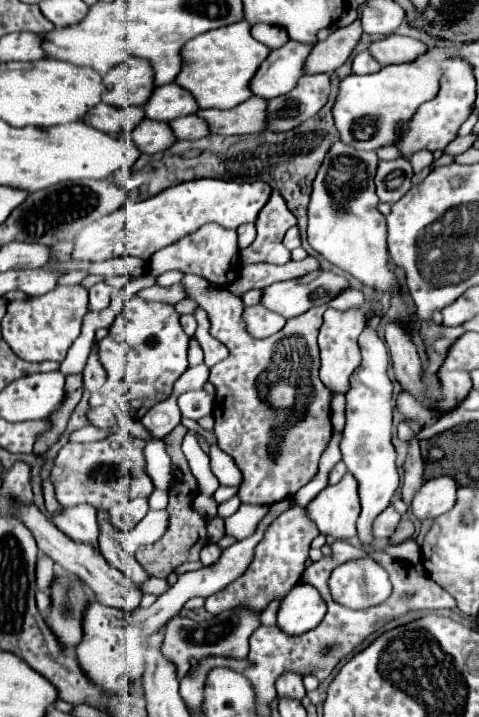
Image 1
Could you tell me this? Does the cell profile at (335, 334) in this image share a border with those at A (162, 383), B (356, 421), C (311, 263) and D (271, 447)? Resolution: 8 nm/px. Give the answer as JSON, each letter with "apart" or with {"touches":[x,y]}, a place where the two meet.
{"A":"apart","B":{"touches":[360,361]},"C":"apart","D":{"touches":[319,356]}}

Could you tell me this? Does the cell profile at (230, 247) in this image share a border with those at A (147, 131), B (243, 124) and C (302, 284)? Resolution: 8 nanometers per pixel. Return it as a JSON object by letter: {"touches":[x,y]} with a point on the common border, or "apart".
{"A":"apart","B":"apart","C":"apart"}

